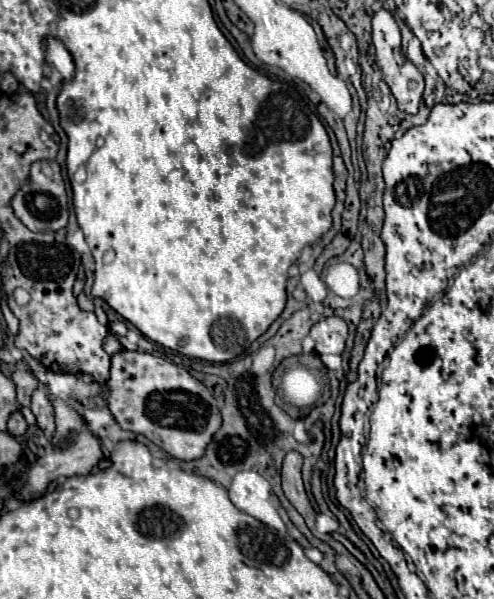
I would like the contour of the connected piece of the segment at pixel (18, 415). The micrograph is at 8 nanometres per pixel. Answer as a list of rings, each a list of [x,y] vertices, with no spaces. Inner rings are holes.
[[[20,408],[10,414],[10,418],[8,418],[8,430],[10,430],[16,438],[20,438],[20,436],[26,432],[26,420],[24,420]]]

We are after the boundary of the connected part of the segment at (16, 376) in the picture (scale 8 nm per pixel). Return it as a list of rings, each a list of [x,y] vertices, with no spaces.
[[[16,370],[12,374],[12,380],[16,384],[16,392],[18,392],[18,404],[20,406],[30,406],[30,396],[32,392],[38,388],[38,380],[22,370]]]

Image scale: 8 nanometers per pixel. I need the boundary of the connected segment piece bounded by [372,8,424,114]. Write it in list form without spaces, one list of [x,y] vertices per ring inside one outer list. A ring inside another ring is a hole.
[[[380,8],[376,14],[374,14],[374,20],[372,20],[372,38],[374,38],[374,46],[376,46],[376,64],[378,68],[382,70],[388,86],[392,88],[392,94],[398,102],[398,108],[408,112],[408,114],[416,114],[418,112],[418,106],[420,106],[420,100],[422,100],[422,92],[424,92],[424,76],[420,74],[420,70],[402,52],[402,46],[400,46],[400,28],[394,20],[394,16]]]

